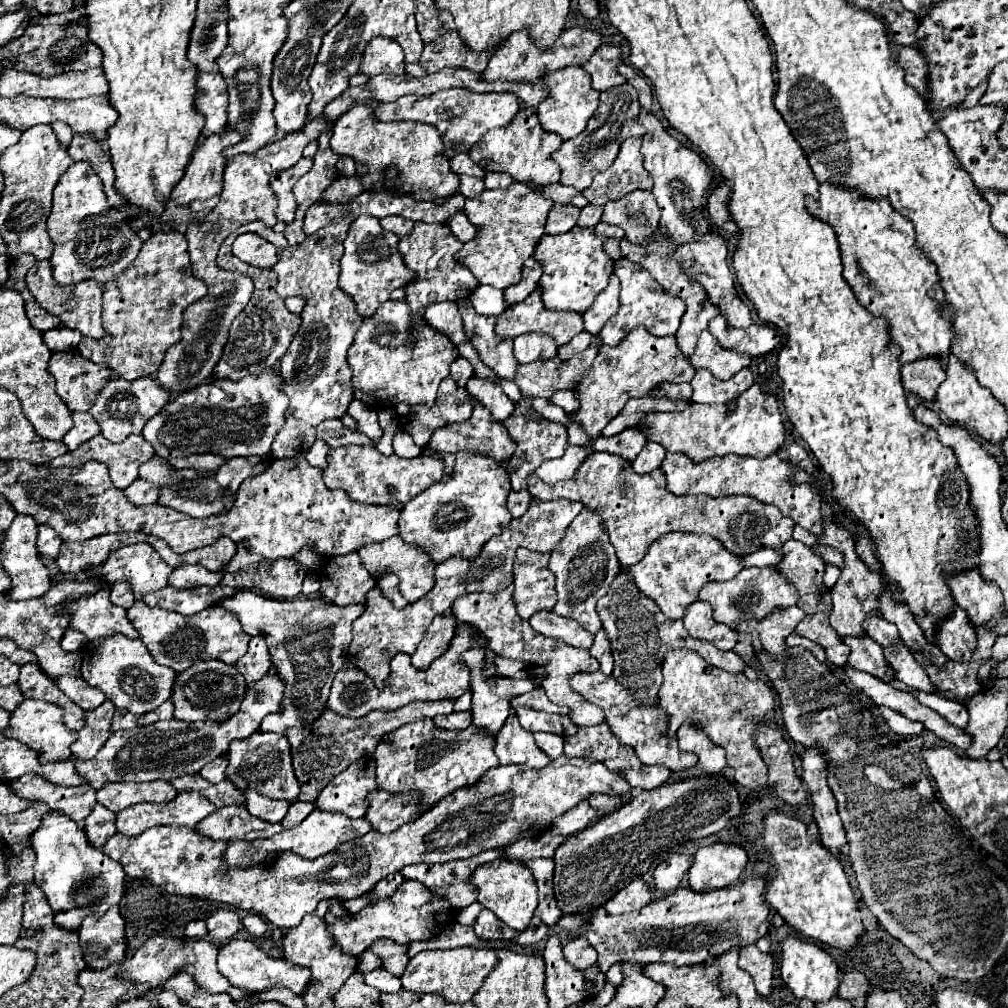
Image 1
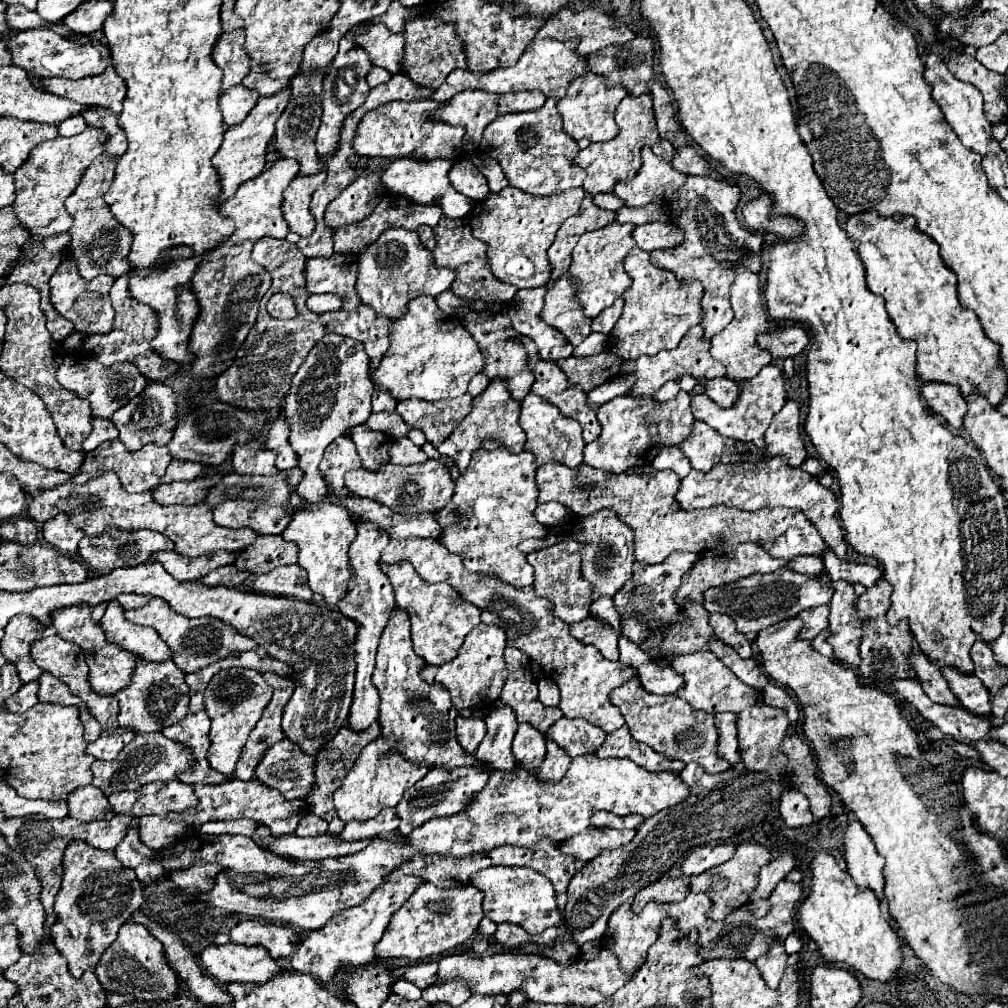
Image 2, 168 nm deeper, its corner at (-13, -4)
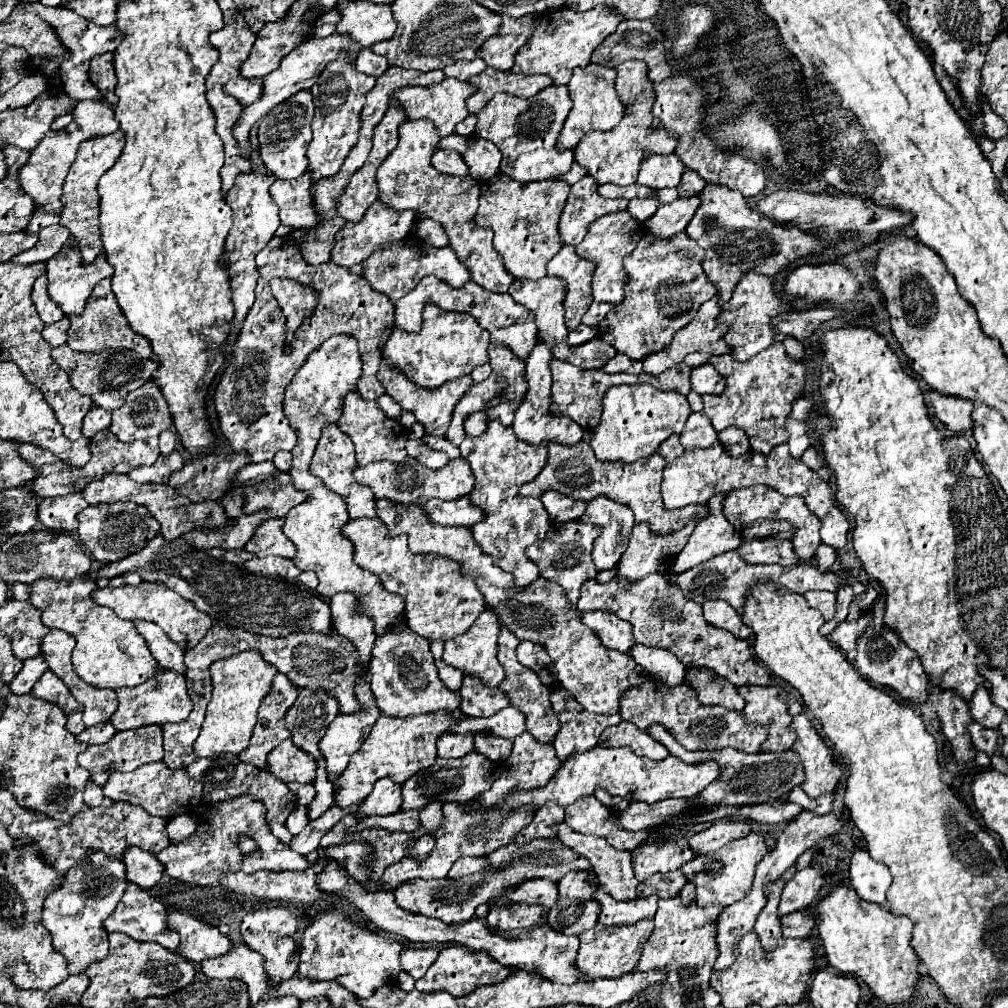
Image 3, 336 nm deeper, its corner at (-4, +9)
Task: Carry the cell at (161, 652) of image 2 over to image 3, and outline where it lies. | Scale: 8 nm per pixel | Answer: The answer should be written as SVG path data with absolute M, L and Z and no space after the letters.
M133 621L133 625L139 631L139 635L145 639L147 647L151 649L151 655L157 659L157 663L163 669L169 669L175 673L185 671L185 665L181 661L181 647L169 641L169 637L163 633L159 625L149 623L149 621Z

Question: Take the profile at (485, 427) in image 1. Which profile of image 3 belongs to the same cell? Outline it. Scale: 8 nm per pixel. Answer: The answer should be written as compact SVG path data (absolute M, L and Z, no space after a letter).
M489 345L489 365L491 365L491 375L481 383L473 383L471 389L455 405L453 419L451 419L451 425L449 425L447 435L445 435L445 439L449 443L453 443L455 447L459 447L461 441L467 437L465 429L463 429L463 423L465 423L465 419L469 415L485 411L485 409L493 409L493 407L501 405L501 403L517 401L525 393L525 379L523 379L525 365L523 365L523 361L517 361L517 357L513 357L513 353L509 353L509 349L505 349L503 345Z

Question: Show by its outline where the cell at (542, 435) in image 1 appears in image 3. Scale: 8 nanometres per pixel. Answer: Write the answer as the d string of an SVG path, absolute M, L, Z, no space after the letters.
M537 343L531 355L525 359L525 381L527 381L527 393L523 397L523 403L515 411L515 421L513 421L513 431L519 439L531 443L531 445L541 445L545 441L555 441L561 445L577 445L585 431L567 415L563 413L553 413L551 407L551 377L549 377L549 357L553 357L551 349L545 349L545 345Z

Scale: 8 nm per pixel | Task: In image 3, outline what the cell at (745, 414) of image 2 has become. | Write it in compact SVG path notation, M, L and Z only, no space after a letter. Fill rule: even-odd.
M781 339L773 345L751 357L749 361L733 361L729 353L719 357L705 357L703 353L690 353L684 358L689 367L697 367L701 363L713 363L716 370L726 381L727 387L721 395L703 395L703 411L711 419L711 425L717 431L725 427L743 429L749 435L749 445L755 453L769 453L769 449L777 443L785 443L785 417L789 415L789 405L793 397L801 395L803 389L803 373L805 365L801 361L793 361L785 355ZM751 377L751 383L749 379Z

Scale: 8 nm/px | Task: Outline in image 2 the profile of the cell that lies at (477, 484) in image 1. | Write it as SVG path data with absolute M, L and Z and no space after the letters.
M476 450L472 454L470 464L466 472L456 480L456 492L452 500L446 504L446 508L438 510L438 522L442 524L442 536L440 542L452 550L454 554L460 554L464 558L464 568L468 572L482 572L482 574L494 574L500 580L508 582L514 588L524 588L534 584L534 570L526 562L526 554L518 550L518 544L526 538L538 538L542 540L548 530L534 518L534 510L538 506L538 486L536 486L536 462L534 454L530 452L508 452L508 450Z

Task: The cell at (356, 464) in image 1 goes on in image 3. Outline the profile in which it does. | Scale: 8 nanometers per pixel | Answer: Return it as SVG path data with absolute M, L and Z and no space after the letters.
M459 457L449 461L443 469L427 469L421 465L417 459L405 459L401 463L391 463L391 461L375 461L365 467L357 467L353 471L355 479L361 485L367 485L375 497L379 499L389 499L399 505L425 505L425 501L437 497L437 499L459 499L471 493L475 481L469 465Z

